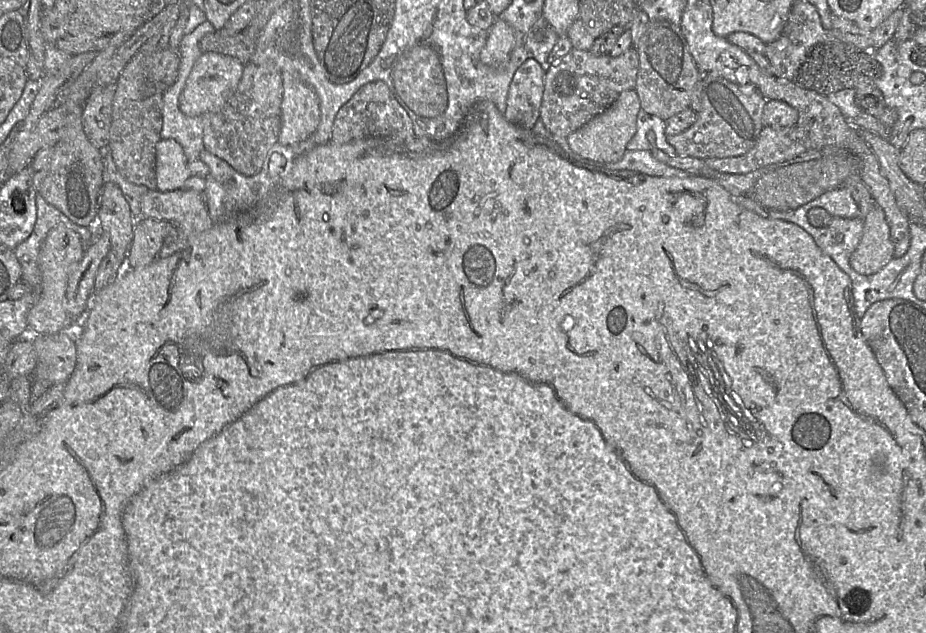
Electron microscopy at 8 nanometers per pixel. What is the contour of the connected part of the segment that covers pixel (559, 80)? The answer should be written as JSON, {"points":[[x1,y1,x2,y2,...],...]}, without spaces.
{"points":[[635,47,618,57,595,56,590,51,573,48,558,62,546,66,540,113,545,127,553,136,567,138,609,108,623,91,635,89,639,66]]}

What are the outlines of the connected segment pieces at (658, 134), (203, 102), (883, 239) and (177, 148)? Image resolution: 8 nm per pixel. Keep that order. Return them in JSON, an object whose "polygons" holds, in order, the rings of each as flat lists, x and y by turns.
{"polygons":[[[641,109,637,116,636,133,627,144,627,149,647,151,658,149,669,156,677,155,676,149,667,141,665,129,664,119]],[[216,52,202,54,194,63,179,97,179,108,189,117,220,111,237,90,244,65,236,58]],[[874,206,864,219,861,239,850,256,850,265,861,275,872,275,894,258,895,246,882,208]],[[161,139,156,145,156,190,170,192,182,189,191,177,182,146,173,139]]]}

